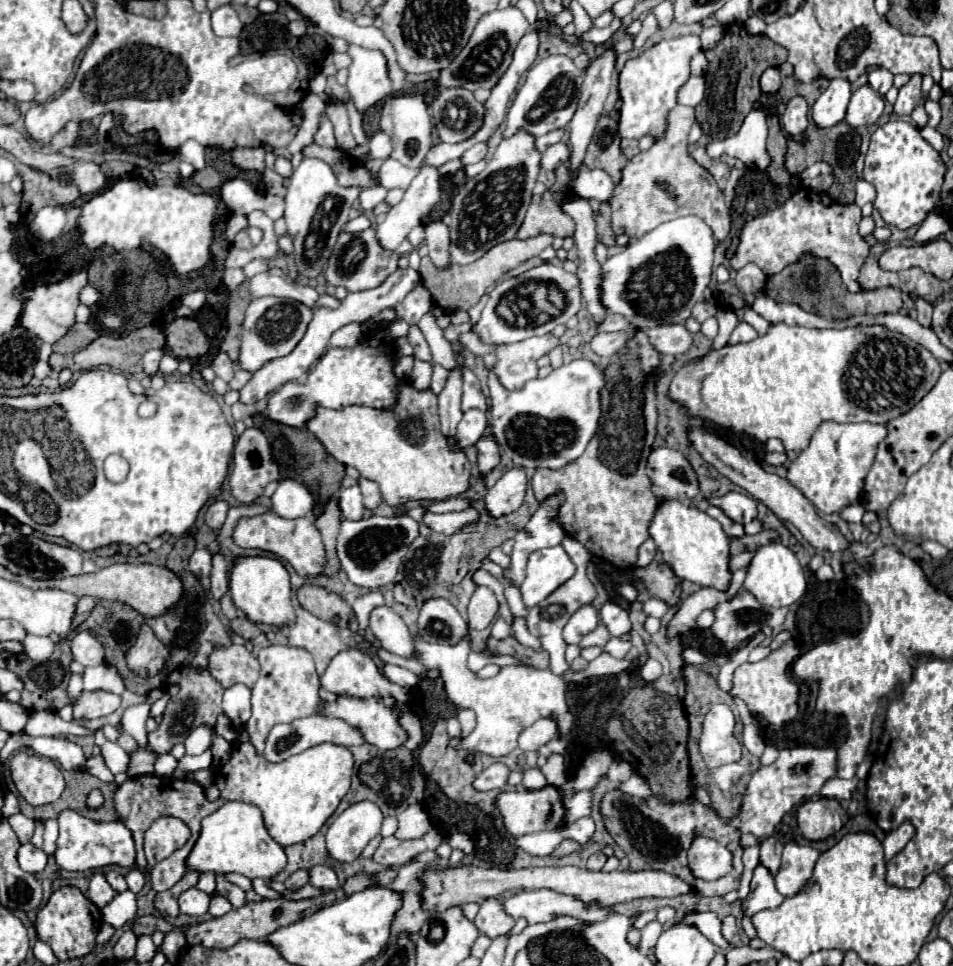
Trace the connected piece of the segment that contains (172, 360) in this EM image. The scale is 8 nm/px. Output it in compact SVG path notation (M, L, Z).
M166 353L166 355L162 357L162 363L160 363L160 373L170 375L170 373L174 373L176 369L178 369L178 359L176 359L174 355Z

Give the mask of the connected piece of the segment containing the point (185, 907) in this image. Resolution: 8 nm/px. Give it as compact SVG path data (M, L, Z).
M194 887L194 889L184 891L180 895L178 903L180 903L180 913L186 913L186 915L204 915L204 913L208 913L210 895Z

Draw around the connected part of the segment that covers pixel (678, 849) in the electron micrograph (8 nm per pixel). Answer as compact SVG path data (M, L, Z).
M610 791L604 795L602 799L602 815L604 815L604 823L608 833L612 835L612 839L620 845L620 849L626 853L626 857L630 859L630 869L632 871L642 871L642 869L662 869L666 873L672 873L680 879L684 879L686 883L690 883L700 895L706 897L722 897L728 891L736 891L740 887L740 879L742 879L742 849L738 847L738 857L734 857L734 869L718 879L718 881L700 881L692 875L692 871L688 869L688 859L686 853L694 841L694 813L690 809L690 805L680 805L680 803L664 803L658 797L652 797L648 801L626 795L622 791Z

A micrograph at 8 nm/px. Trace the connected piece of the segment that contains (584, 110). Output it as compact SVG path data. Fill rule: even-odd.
M604 53L602 57L598 57L596 61L592 61L586 69L586 79L582 83L582 95L580 95L580 103L578 103L578 109L572 117L572 121L568 123L566 131L570 135L570 177L576 177L582 161L584 161L584 155L586 155L586 149L592 141L592 135L594 135L594 127L596 127L596 121L598 117L602 115L602 109L604 109L604 101L608 97L608 91L610 91L610 81L612 81L612 71L614 71L614 53Z

